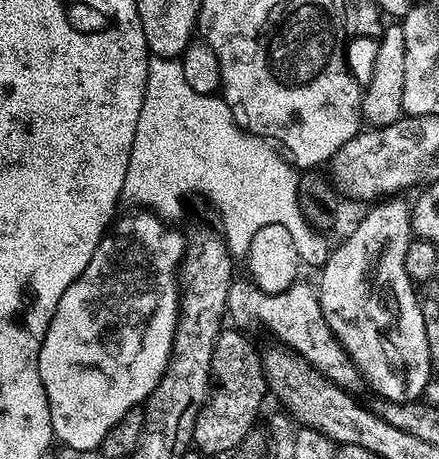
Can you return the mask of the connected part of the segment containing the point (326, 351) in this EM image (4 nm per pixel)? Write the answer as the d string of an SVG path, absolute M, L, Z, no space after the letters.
M233 280L228 292L229 318L233 317L235 324L240 327L248 327L251 321L261 321L274 336L281 346L287 347L293 353L297 353L302 359L306 359L322 376L333 381L341 389L351 390L355 381L361 380L360 372L356 370L356 364L342 346L340 340L332 334L332 328L326 323L324 312L320 306L320 299L315 288L302 283L292 284L291 287L281 293L263 293L251 280Z

